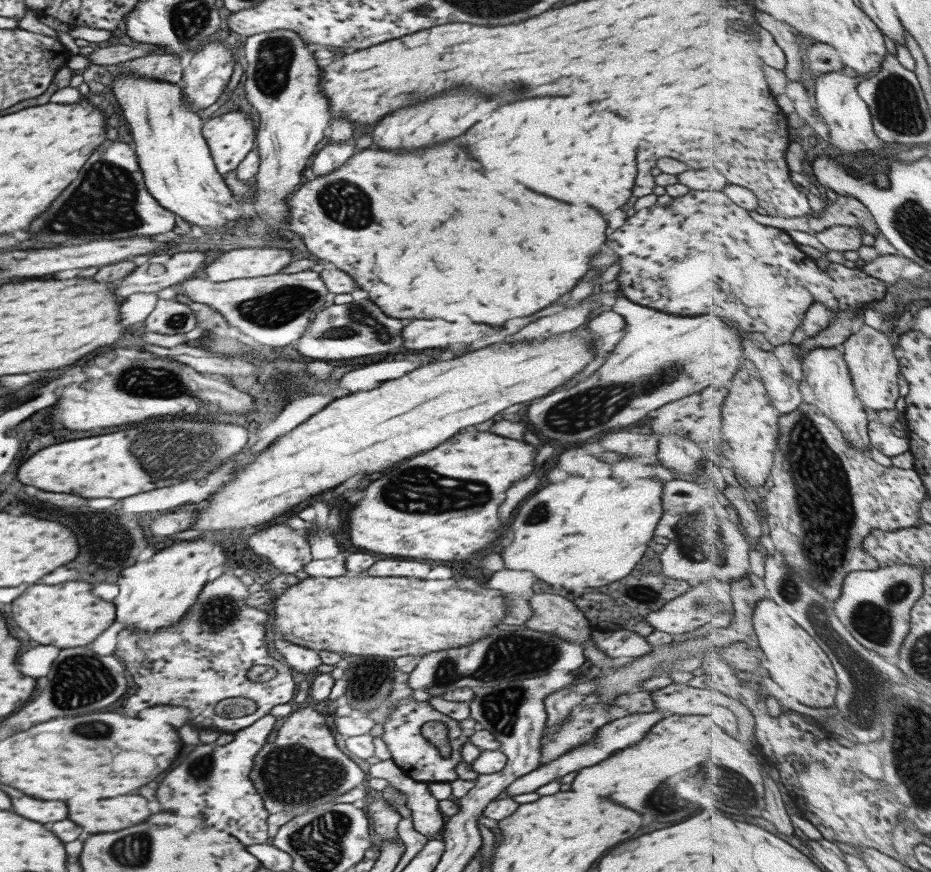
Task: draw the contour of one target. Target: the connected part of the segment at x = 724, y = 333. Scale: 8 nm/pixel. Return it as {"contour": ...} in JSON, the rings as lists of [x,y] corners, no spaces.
{"contour":[[[616,297],[610,302],[612,311],[624,317],[626,328],[624,336],[616,344],[598,370],[595,370],[590,378],[582,382],[550,394],[542,398],[538,404],[532,404],[528,408],[528,420],[536,424],[536,430],[558,442],[588,442],[590,438],[602,436],[608,430],[618,428],[636,428],[639,424],[649,420],[652,410],[656,410],[664,404],[686,398],[695,392],[705,388],[731,387],[735,375],[741,370],[744,357],[744,340],[737,328],[725,321],[721,316],[678,316],[671,315],[655,308],[648,308],[636,304],[626,297]]]}

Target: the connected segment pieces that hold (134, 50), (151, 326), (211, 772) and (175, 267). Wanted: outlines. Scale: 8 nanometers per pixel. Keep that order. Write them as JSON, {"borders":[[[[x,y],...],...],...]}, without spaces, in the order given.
{"borders":[[[[132,41],[130,44],[115,43],[108,47],[102,47],[87,57],[92,60],[90,67],[108,69],[120,67],[135,58],[142,58],[159,52],[161,50],[158,47],[150,46],[150,44],[146,46],[144,43]]],[[[158,300],[156,310],[146,320],[148,332],[160,332],[160,334],[184,334],[194,330],[197,318],[194,312],[172,300]]],[[[268,713],[250,726],[233,732],[234,739],[223,746],[215,743],[196,746],[174,770],[168,772],[158,788],[158,800],[164,810],[180,810],[184,804],[200,808],[212,808],[208,812],[214,824],[235,836],[245,846],[264,844],[268,840],[267,818],[270,816],[264,806],[263,797],[255,789],[249,774],[254,757],[267,743],[266,738],[276,726],[276,717]]],[[[180,250],[173,255],[154,255],[116,286],[116,294],[122,298],[136,292],[154,294],[199,275],[205,267],[206,253],[200,251]]]]}

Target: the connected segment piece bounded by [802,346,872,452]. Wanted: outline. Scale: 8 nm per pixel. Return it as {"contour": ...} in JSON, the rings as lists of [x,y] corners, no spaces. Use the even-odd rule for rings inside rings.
{"contour":[[[832,346],[818,347],[803,358],[802,365],[802,370],[805,370],[806,373],[805,380],[818,394],[812,405],[818,407],[826,416],[830,416],[858,450],[869,452],[869,448],[872,446],[871,421],[868,420],[864,401],[858,395],[846,353],[836,350]]]}

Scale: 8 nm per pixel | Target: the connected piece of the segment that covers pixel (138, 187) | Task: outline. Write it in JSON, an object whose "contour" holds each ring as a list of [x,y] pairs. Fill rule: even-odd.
{"contour":[[[106,139],[88,158],[86,168],[80,170],[78,178],[62,192],[62,196],[36,216],[32,226],[28,226],[28,232],[32,232],[32,240],[54,244],[52,248],[58,248],[135,236],[162,237],[175,227],[176,217],[148,192],[134,146]]]}

